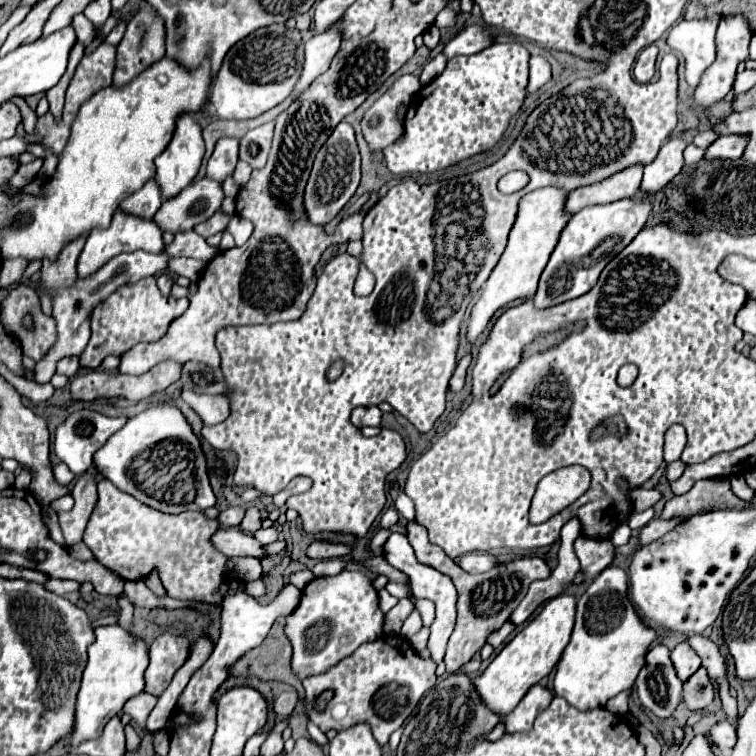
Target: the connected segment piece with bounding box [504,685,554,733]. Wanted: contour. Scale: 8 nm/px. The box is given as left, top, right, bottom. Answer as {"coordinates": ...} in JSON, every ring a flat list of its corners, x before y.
{"coordinates":[[534,685,534,687,526,693,526,697,518,703,518,707,504,717,504,733,528,731,528,729,532,727,536,715,550,705,552,697,554,697,554,695,552,695,546,687]]}

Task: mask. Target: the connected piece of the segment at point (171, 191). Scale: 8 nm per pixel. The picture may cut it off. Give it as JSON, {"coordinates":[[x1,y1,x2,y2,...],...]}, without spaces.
{"coordinates":[[182,115,178,119,178,123,176,123,176,131,174,131,174,137,172,137,170,145,154,161,154,165,156,165,154,181,162,189,162,197,164,199,176,197,184,187,188,187,192,183,192,179,196,177,196,173,200,169,202,157,204,157,204,141,202,141,200,125,190,115]]}

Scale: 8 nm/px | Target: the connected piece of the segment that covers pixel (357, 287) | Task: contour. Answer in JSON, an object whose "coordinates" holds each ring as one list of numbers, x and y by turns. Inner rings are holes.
{"coordinates":[[361,265,354,284,354,293,357,296,367,296,372,292,374,286,374,276,364,265]]}

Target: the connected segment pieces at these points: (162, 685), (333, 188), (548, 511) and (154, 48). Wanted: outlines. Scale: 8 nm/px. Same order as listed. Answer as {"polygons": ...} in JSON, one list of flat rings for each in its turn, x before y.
{"polygons":[[[162,633,150,645,150,665,144,673,144,691,159,697,186,661,190,653,190,642,186,637,173,633]],[[342,121,334,129,334,133,328,137,326,147,322,145,322,149,318,151,314,159,314,165,304,189,306,219,312,225,330,223,340,213,340,209,350,201,358,183,360,183,360,153,354,139,354,129,346,121]],[[578,465,562,467,546,475,536,489,530,507,530,521,544,523,560,509,565,509,585,493,590,486,590,473]],[[152,5,142,7,126,25,124,39,118,45,118,55,116,55,118,65,114,71,114,85,120,87,120,85,132,81,132,77,140,75,142,69,160,61,164,57,164,35,166,35,166,29,162,25,162,17,158,17,158,13,154,13]]]}

